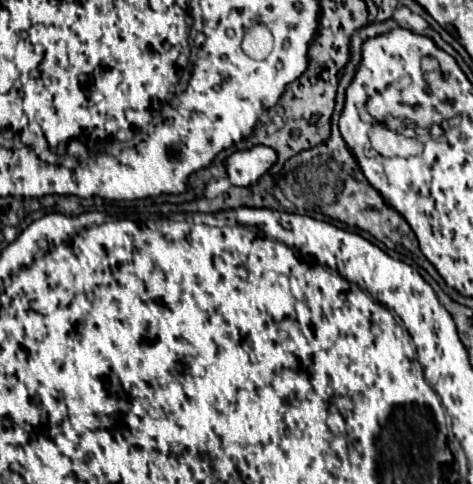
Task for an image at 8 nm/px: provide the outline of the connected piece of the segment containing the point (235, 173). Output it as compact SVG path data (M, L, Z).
M254 146L252 150L238 150L226 160L226 170L234 186L254 186L278 160L276 150L268 146Z

